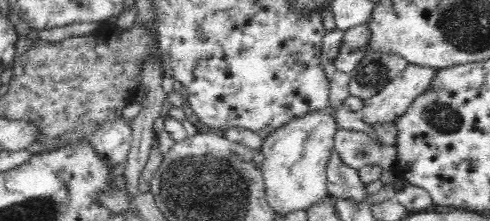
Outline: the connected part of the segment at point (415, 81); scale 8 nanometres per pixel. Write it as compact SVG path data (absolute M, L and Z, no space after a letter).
M409 64L399 77L377 93L362 98L361 107L356 111L359 119L372 128L377 125L396 123L409 109L414 97L423 93L433 81L436 71L429 67Z

